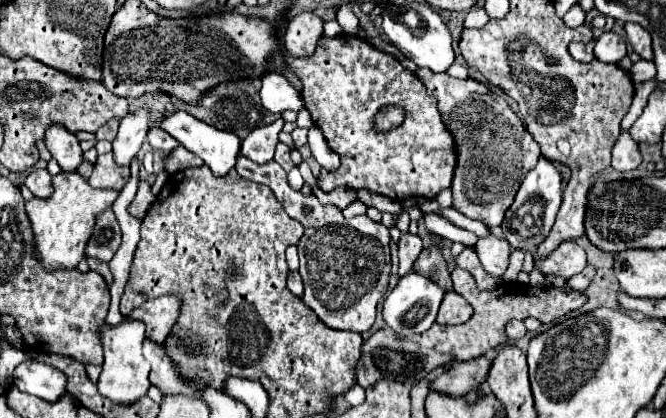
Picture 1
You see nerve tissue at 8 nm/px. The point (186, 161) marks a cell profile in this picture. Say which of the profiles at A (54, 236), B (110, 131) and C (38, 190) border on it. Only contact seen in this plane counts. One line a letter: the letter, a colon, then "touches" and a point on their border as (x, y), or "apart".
A: apart
B: apart
C: apart

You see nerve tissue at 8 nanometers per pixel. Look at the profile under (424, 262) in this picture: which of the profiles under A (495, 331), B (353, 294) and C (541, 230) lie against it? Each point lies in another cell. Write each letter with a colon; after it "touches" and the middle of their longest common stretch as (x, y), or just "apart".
A: touches (451, 281)
B: apart
C: apart

